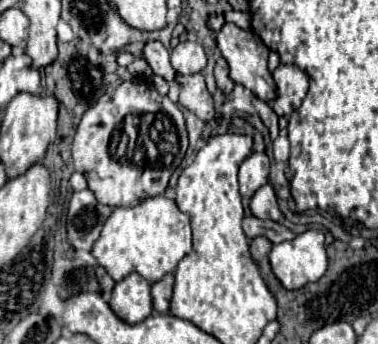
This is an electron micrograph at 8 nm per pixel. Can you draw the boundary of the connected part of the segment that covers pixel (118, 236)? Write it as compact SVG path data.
M155 196L133 208L115 208L111 218L105 222L91 254L115 282L121 282L131 272L137 272L149 284L155 284L165 274L173 272L189 252L191 252L189 216L177 210L177 204L173 200Z

